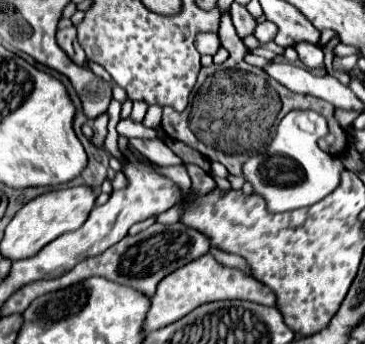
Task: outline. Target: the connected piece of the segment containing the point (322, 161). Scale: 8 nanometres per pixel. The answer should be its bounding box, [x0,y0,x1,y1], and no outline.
[242,111,344,213]

